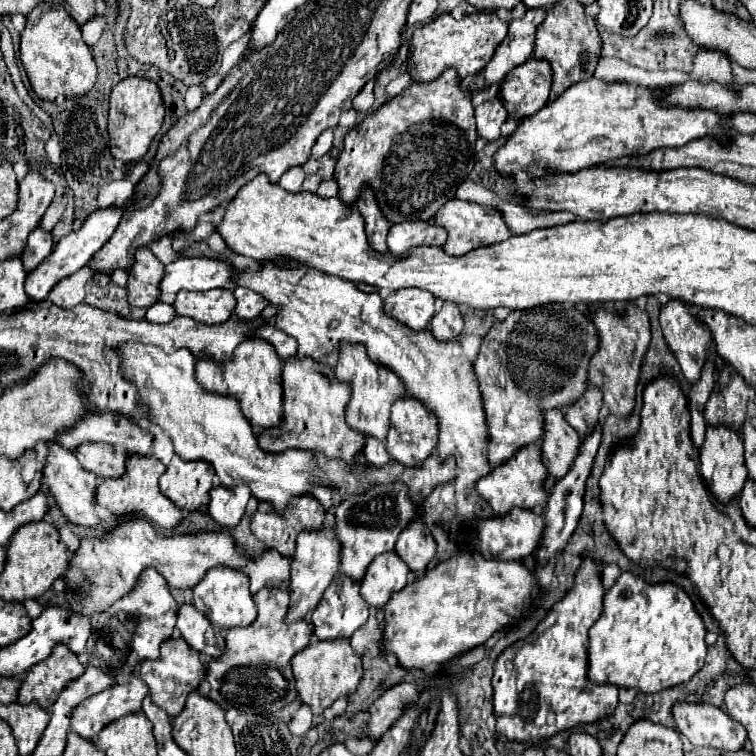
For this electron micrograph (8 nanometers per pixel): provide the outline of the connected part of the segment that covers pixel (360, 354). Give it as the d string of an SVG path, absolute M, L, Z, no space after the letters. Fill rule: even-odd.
M342 346L336 364L336 378L352 384L352 398L346 406L348 426L364 436L372 436L384 442L390 428L390 408L398 398L404 398L406 394L406 388L400 378L390 368L370 360L364 346Z

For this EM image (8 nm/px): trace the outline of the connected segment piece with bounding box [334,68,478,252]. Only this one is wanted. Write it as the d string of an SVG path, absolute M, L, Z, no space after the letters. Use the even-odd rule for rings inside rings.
M448 68L432 82L414 82L346 134L344 150L334 168L340 186L338 198L348 206L356 202L356 208L366 220L368 242L376 252L386 252L386 218L392 224L402 220L430 220L454 198L456 188L472 172L478 134L470 98L458 74ZM362 184L370 184L374 192L370 186L362 188Z

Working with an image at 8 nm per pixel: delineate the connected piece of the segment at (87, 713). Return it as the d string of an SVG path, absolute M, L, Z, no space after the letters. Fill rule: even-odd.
M128 676L124 684L114 684L76 706L72 712L72 730L86 740L92 740L106 724L140 712L146 694L148 686L140 678Z

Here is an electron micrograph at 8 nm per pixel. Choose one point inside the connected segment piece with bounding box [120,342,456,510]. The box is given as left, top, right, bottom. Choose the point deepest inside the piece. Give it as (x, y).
(202, 426)

